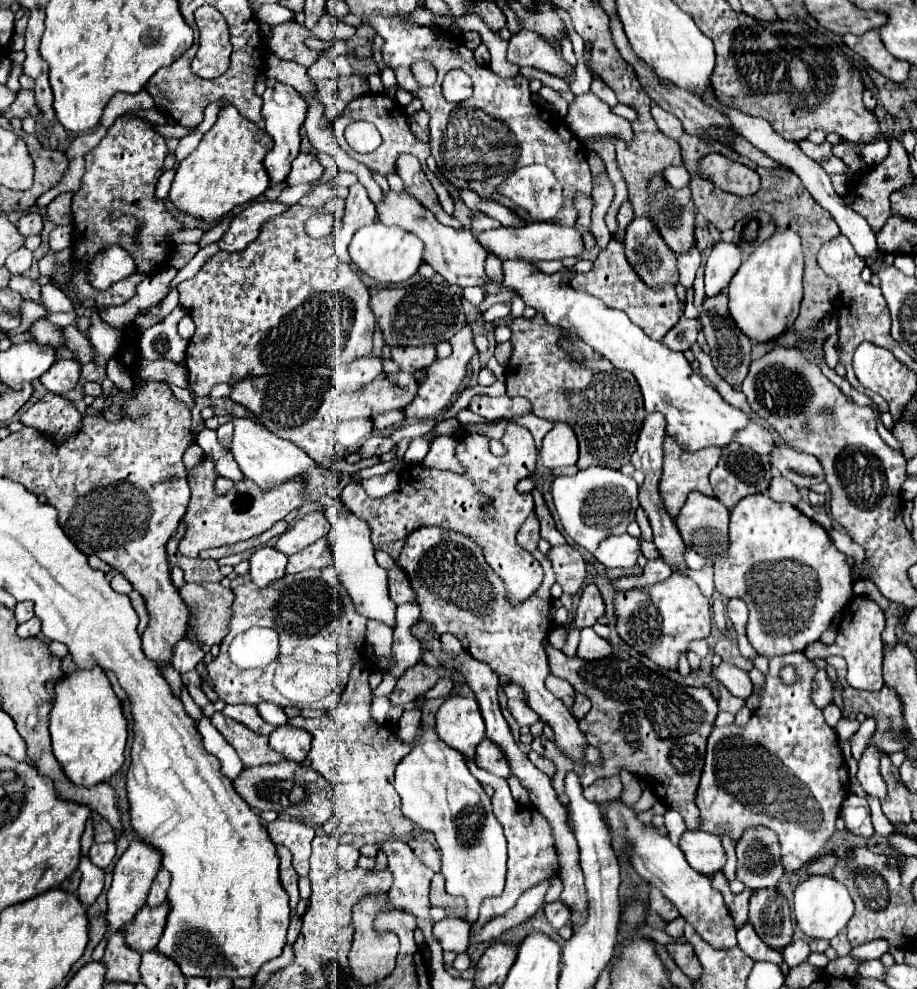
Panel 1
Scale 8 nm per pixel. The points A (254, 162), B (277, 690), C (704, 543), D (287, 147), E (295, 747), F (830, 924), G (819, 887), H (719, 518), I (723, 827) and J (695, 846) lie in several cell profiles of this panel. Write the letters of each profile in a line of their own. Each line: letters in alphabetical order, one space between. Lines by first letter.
A
B
C H
D
E
F G
I
J

